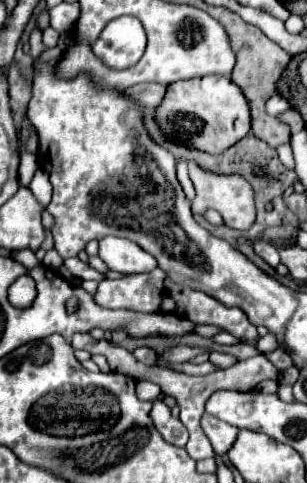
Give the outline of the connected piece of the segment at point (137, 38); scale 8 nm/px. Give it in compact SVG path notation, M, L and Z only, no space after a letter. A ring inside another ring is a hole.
M115 18L97 38L93 54L101 58L107 68L125 70L139 62L145 50L145 30L137 18Z

